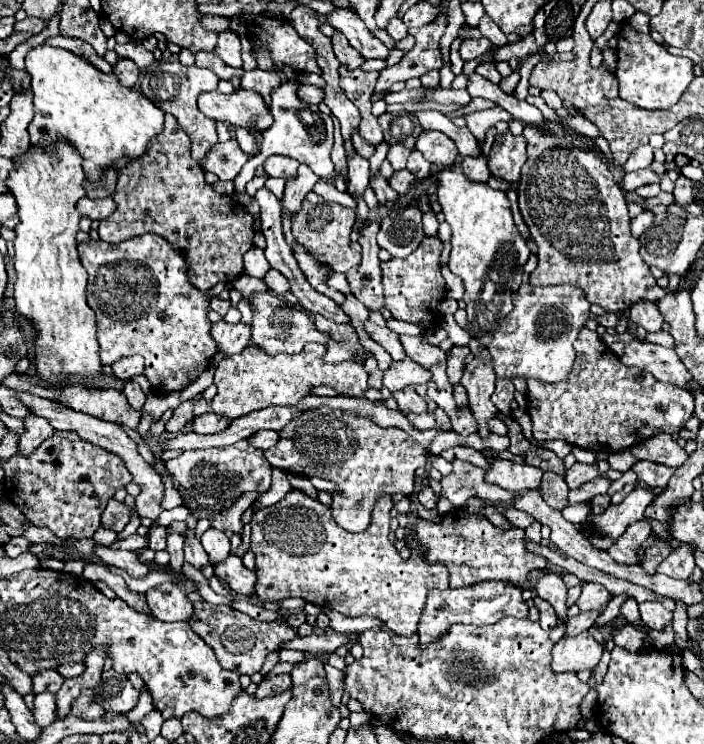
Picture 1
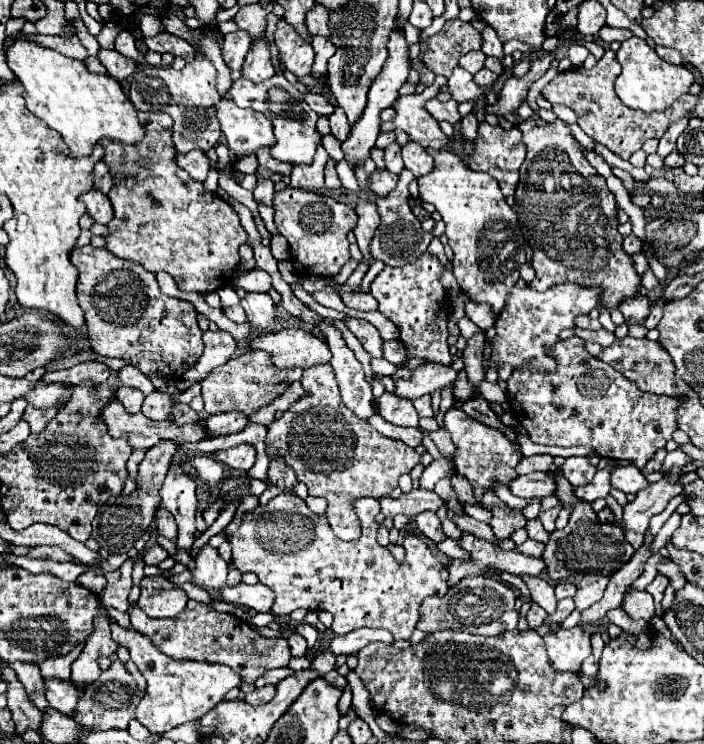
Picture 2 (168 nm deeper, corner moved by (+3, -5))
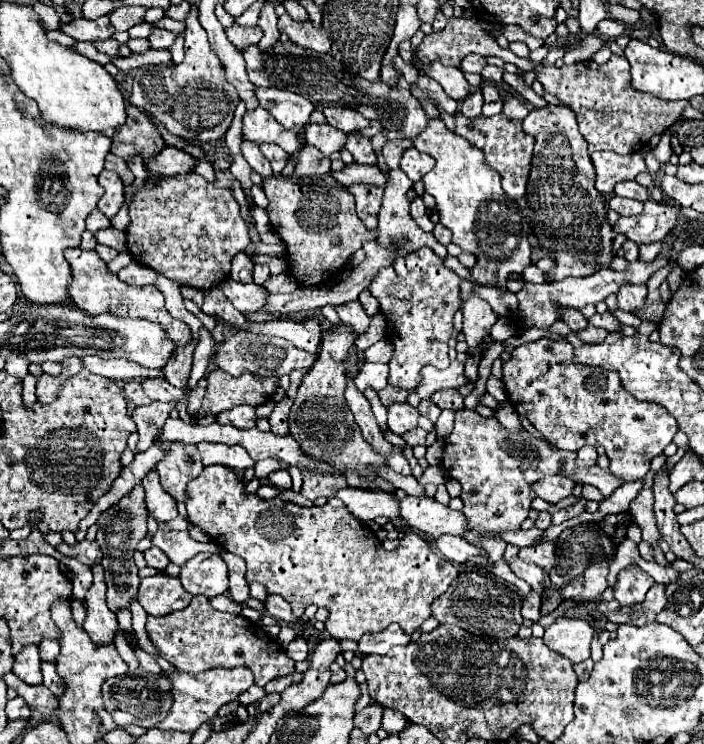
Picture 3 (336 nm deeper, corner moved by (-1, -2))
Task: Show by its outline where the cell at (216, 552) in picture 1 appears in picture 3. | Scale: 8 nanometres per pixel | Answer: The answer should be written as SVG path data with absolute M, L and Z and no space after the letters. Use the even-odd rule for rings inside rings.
M198 553L180 567L182 587L192 595L212 599L228 591L226 563L214 553Z

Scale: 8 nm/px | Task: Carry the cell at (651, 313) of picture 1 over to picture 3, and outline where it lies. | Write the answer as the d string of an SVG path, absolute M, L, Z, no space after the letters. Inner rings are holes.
M622 285L618 291L618 307L622 311L640 309L646 301L646 285Z

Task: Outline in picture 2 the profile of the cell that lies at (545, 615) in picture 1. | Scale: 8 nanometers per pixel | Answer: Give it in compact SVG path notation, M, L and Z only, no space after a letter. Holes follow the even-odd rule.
M532 604L532 608L530 608L530 610L528 610L528 614L526 614L526 620L528 620L530 628L534 630L534 628L538 628L538 626L542 626L542 624L544 624L546 616L548 616L548 614L546 614L542 608L538 608L536 604Z

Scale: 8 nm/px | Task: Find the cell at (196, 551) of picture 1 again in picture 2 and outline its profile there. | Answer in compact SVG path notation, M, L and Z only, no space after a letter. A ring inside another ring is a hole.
M180 468L168 470L166 480L160 488L160 496L162 496L162 506L176 518L178 524L176 546L180 550L192 552L192 546L196 542L194 532L196 532L196 510L198 510L194 478Z

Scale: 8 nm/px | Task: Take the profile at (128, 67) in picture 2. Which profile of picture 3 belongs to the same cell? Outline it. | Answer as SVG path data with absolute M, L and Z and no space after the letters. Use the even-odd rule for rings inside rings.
M106 39L106 41L94 41L94 47L100 51L100 53L106 53L110 57L116 57L118 55L118 45L114 39Z

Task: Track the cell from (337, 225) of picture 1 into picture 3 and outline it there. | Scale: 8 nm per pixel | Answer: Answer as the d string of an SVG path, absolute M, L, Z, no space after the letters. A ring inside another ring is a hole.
M270 177L270 179L266 179L266 183L262 183L262 191L266 193L266 197L268 197L268 207L266 207L266 213L268 213L268 219L270 219L270 225L272 225L272 231L274 233L278 233L280 235L280 239L284 241L284 245L286 245L286 261L288 261L288 271L290 271L290 275L294 275L294 279L296 279L296 283L298 285L302 285L302 287L312 287L312 285L322 285L322 283L326 283L326 281L330 281L332 277L336 277L336 275L332 275L332 273L338 273L348 261L350 261L350 257L362 247L362 243L364 241L374 241L378 235L376 235L376 231L368 231L366 227L364 227L364 223L358 219L358 215L356 215L356 205L354 205L354 197L350 195L350 191L346 191L346 189L336 189L336 187L326 187L324 191L316 191L312 185L298 185L298 183L294 183L294 181L290 181L290 179L286 179L286 177Z

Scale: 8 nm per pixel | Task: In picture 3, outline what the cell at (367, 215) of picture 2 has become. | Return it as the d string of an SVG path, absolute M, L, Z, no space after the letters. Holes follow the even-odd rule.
M354 183L348 187L348 191L356 197L356 211L362 223L368 229L376 229L384 187L366 187L364 183L358 183L358 185Z

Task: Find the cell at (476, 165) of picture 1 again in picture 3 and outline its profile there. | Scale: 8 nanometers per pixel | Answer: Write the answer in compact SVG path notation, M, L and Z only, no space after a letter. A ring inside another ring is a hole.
M476 89L474 93L470 93L464 101L462 101L462 105L460 105L460 111L462 111L462 115L466 115L466 117L478 117L480 113L482 113L482 105L484 105L484 99L482 99L482 91L480 89Z

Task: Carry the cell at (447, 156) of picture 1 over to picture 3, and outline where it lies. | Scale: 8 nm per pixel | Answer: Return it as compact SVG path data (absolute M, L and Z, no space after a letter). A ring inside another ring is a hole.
M410 147L408 151L404 151L402 161L400 161L400 169L408 175L408 179L412 183L420 181L432 167L434 167L434 159L426 153L418 153L414 147Z

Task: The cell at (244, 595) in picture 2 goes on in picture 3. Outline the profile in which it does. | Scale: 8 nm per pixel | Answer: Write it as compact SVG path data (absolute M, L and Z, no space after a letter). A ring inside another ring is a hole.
M268 595L268 601L266 601L266 611L274 617L274 619L280 619L284 621L286 625L294 625L298 619L292 615L292 609L290 605L278 597L278 595Z

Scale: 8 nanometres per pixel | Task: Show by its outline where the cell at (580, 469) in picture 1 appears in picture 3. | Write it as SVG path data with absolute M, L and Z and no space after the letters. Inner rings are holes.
M582 447L578 451L578 459L576 459L576 465L578 467L592 467L596 465L596 459L598 459L598 453L594 447Z

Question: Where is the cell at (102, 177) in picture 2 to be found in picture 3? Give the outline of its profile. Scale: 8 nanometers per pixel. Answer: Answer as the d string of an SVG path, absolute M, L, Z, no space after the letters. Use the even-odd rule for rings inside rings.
M108 153L108 155L106 155L106 169L116 171L116 173L122 177L122 181L124 181L124 185L126 185L126 187L134 181L134 175L132 175L132 173L130 173L130 169L126 167L126 163L124 163L120 157L112 155L112 153Z

